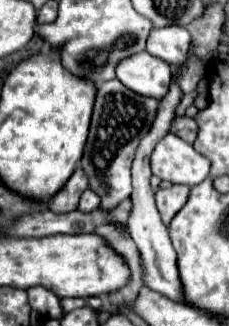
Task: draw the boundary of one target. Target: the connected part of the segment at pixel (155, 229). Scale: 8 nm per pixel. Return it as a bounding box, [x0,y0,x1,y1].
[129,83,187,305]

